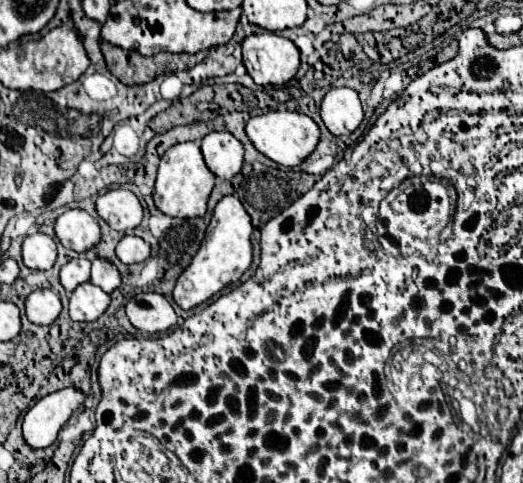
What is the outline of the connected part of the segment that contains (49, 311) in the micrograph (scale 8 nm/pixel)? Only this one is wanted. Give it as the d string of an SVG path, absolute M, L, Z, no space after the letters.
M49 288L33 290L25 300L25 314L33 324L51 324L61 312L59 294Z

